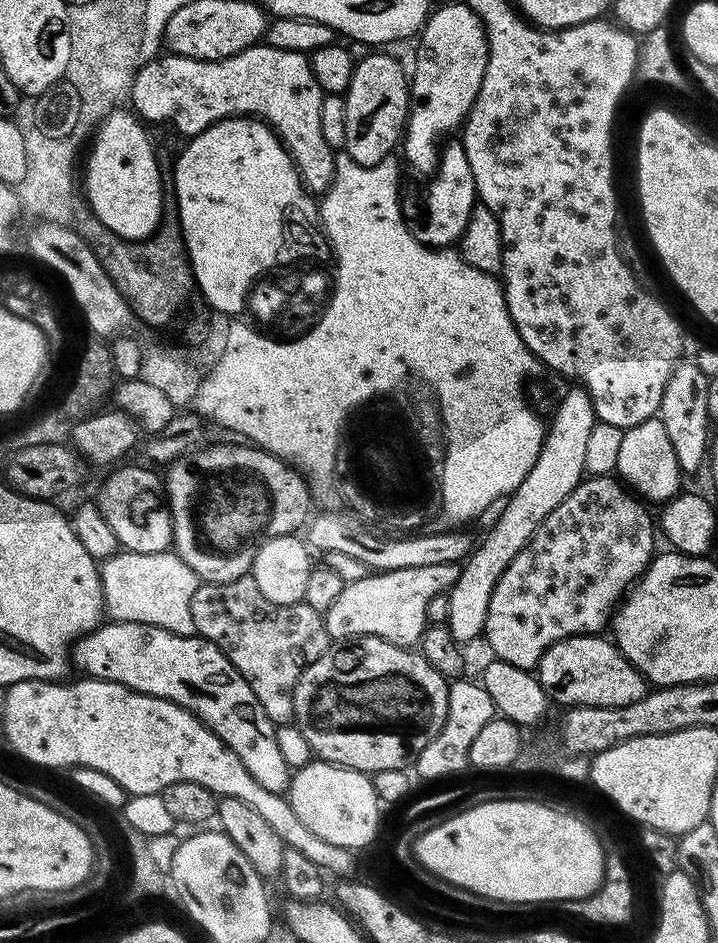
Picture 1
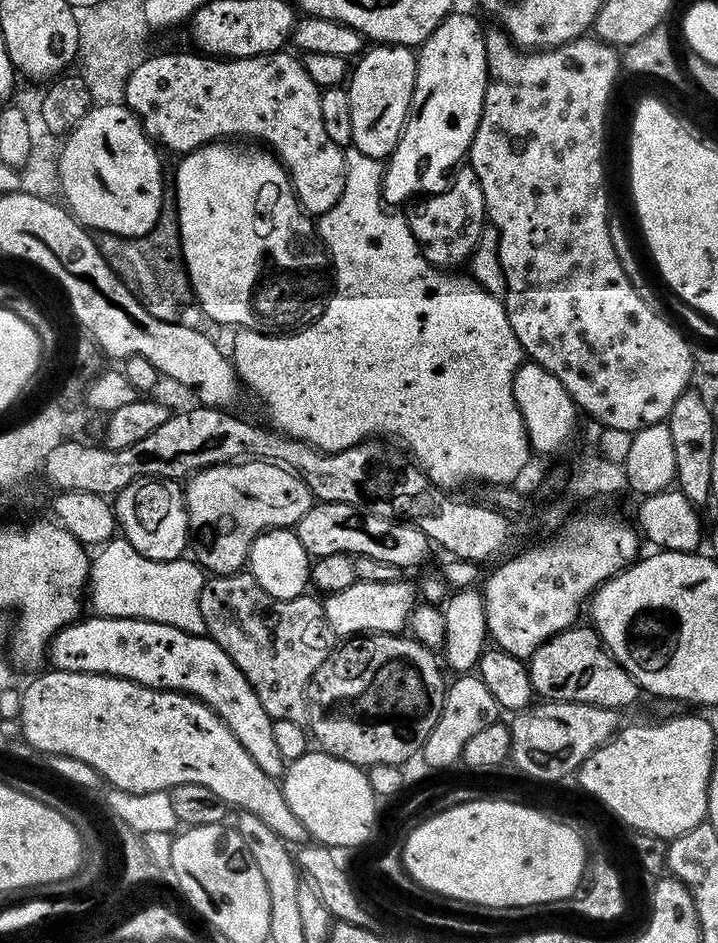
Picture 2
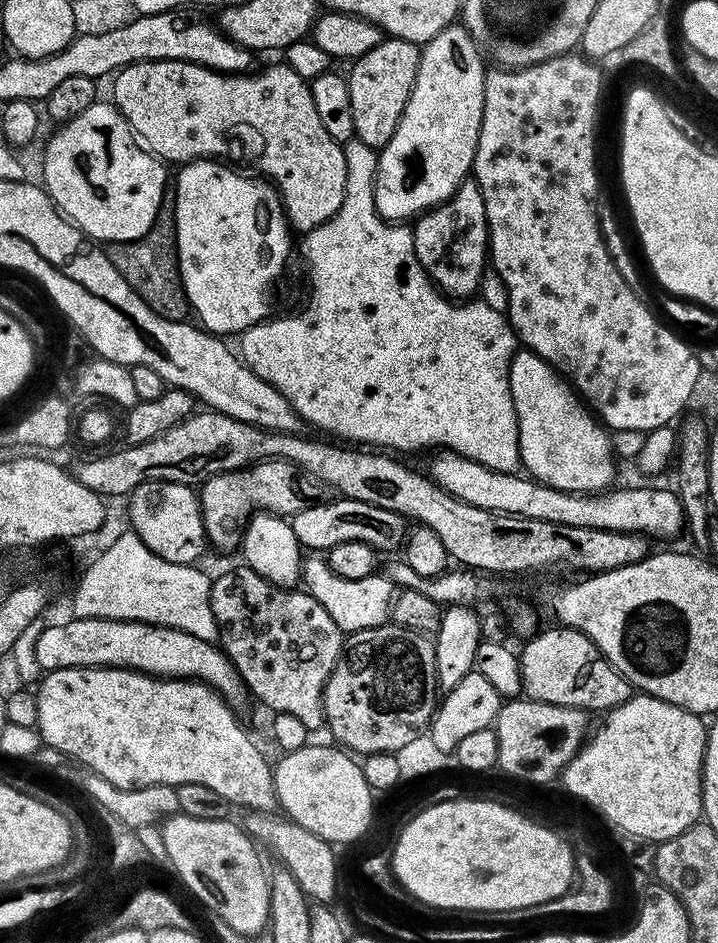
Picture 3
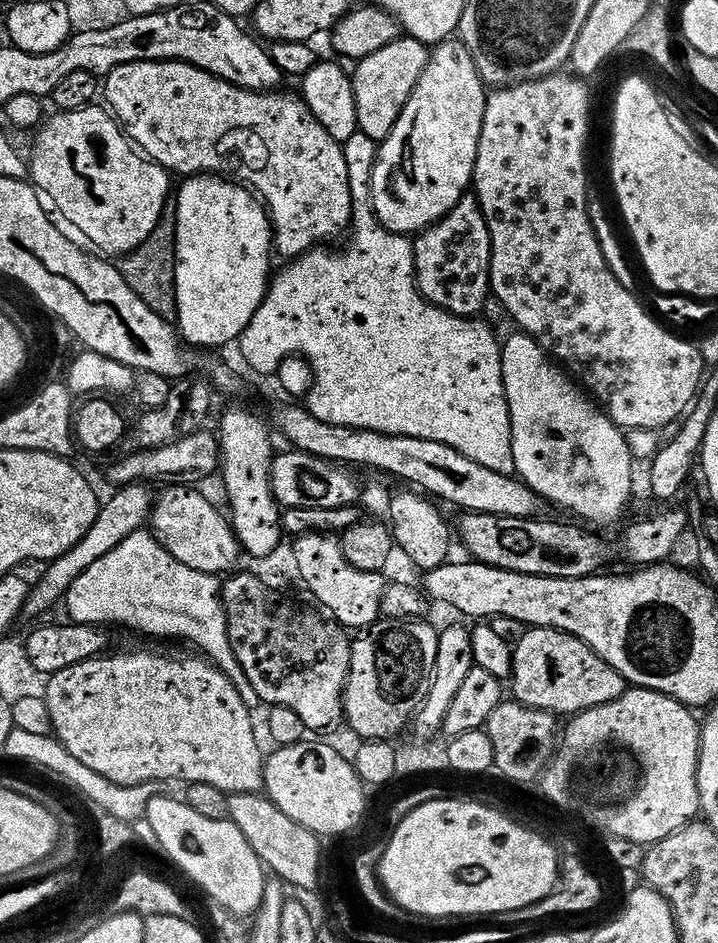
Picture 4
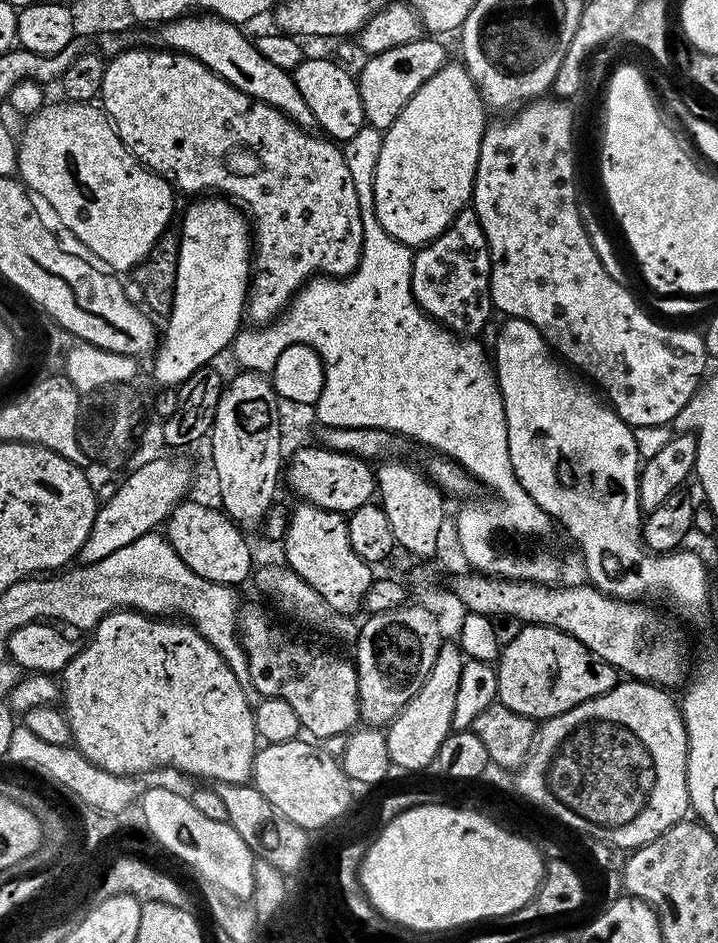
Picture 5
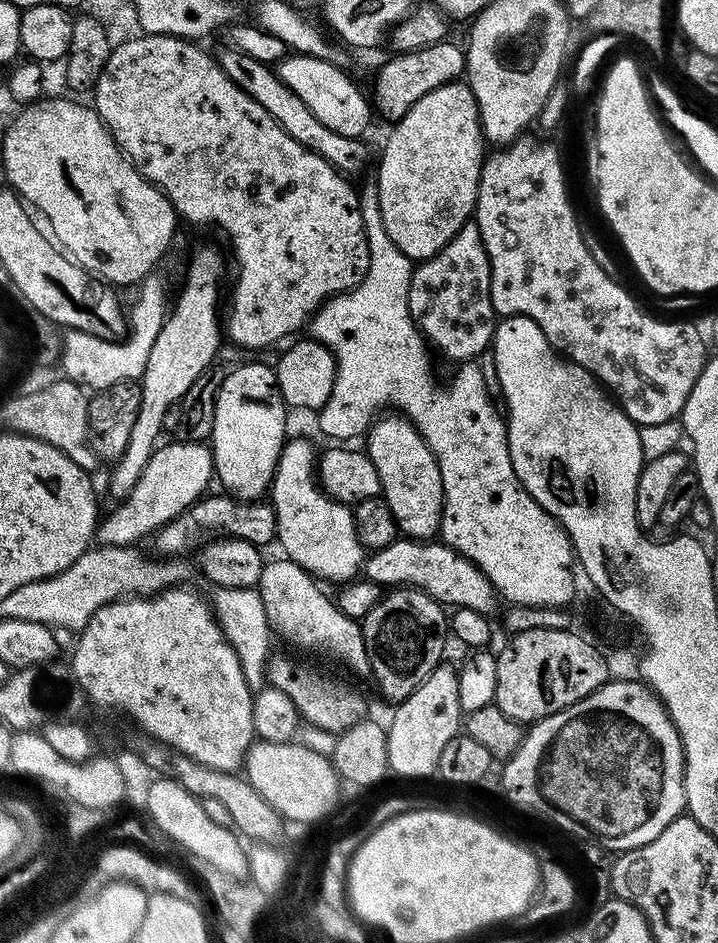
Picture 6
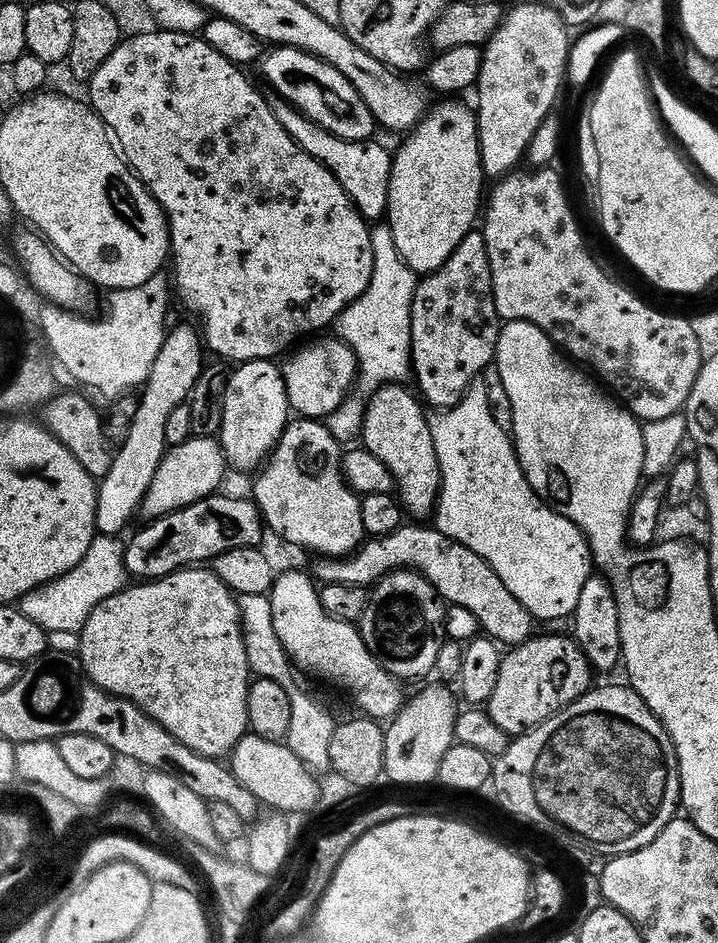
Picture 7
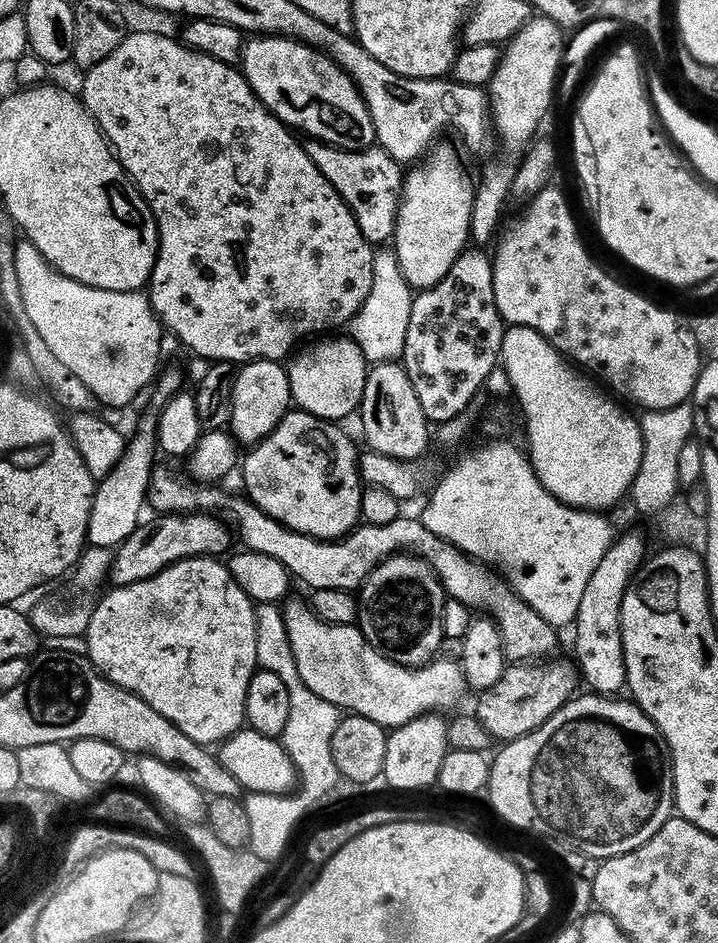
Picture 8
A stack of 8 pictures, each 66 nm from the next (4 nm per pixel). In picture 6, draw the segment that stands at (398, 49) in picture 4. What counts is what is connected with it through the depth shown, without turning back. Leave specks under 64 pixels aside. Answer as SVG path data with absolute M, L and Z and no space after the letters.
M445 38L434 46L419 48L413 52L398 52L389 55L389 60L376 72L376 100L374 96L374 108L380 112L385 121L395 122L401 120L430 90L434 90L443 84L451 84L459 81L466 72L466 52L463 47L451 44L451 39Z

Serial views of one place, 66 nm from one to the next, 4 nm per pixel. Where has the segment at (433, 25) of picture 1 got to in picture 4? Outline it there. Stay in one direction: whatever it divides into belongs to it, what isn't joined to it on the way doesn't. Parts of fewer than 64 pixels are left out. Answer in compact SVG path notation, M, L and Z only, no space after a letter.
M459 38L435 45L394 130L379 141L370 194L374 214L386 230L415 234L429 228L469 191L486 95L476 62Z

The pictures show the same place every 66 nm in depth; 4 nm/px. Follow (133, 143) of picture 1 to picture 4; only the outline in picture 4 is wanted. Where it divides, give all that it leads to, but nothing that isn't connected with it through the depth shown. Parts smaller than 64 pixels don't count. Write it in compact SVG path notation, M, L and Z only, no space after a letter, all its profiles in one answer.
M96 107L75 108L69 112L53 111L53 116L49 115L35 133L27 166L31 183L50 204L52 199L51 207L56 207L93 244L93 249L104 254L123 254L134 250L134 246L141 244L146 234L154 230L170 196L170 173L167 168L137 151L111 111Z

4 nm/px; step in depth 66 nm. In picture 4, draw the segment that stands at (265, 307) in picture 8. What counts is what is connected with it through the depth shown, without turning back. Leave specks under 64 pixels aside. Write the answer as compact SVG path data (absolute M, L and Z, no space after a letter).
M143 60L142 62L126 62L122 66L114 66L102 80L102 100L107 105L113 116L116 117L121 128L124 129L129 140L143 155L156 164L167 168L169 173L180 172L181 177L195 176L197 174L215 174L229 180L235 180L247 186L255 195L259 196L264 207L268 210L268 221L272 223L272 242L277 257L288 256L295 258L307 252L309 248L332 242L340 231L347 229L352 223L352 203L350 202L350 182L346 170L346 154L341 141L330 138L330 133L318 118L306 106L306 102L299 95L291 96L285 90L269 90L267 92L255 92L234 86L222 78L218 78L213 72L202 70L193 64L187 64L181 60Z

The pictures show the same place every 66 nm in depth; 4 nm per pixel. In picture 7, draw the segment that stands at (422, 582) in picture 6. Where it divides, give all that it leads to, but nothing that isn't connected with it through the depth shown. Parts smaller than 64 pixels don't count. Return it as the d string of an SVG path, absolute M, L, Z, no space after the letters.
M402 522L398 530L390 534L373 536L365 539L355 552L346 558L326 556L313 559L310 572L320 584L346 582L346 586L368 588L386 574L400 568L410 568L422 574L430 586L440 595L445 605L453 604L470 610L478 618L481 629L500 646L515 646L526 642L533 635L534 617L528 613L526 606L506 590L502 578L474 550L462 546L454 538L439 532L428 522Z

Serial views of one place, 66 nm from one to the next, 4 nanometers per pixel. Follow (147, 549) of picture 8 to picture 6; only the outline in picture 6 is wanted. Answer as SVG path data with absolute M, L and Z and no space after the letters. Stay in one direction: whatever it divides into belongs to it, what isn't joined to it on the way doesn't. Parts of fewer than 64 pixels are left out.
M208 494L197 500L178 518L174 518L155 532L150 543L153 548L151 551L157 557L187 557L187 552L191 548L193 550L199 549L205 538L245 540L257 546L265 546L264 544L273 543L276 540L276 515L271 503L240 500L231 494L212 495Z

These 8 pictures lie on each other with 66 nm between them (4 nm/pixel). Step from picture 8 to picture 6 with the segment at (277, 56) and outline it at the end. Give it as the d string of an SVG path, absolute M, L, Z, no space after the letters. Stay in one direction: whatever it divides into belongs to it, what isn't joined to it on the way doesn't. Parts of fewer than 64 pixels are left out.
M288 54L280 61L278 71L282 82L286 82L286 86L290 86L290 90L294 90L294 94L298 94L306 106L310 106L314 118L318 118L322 126L330 126L330 130L338 130L338 134L343 136L360 138L367 133L374 116L369 97L367 100L360 93L359 86L348 77L349 73L345 69L335 68L330 62L313 56Z

